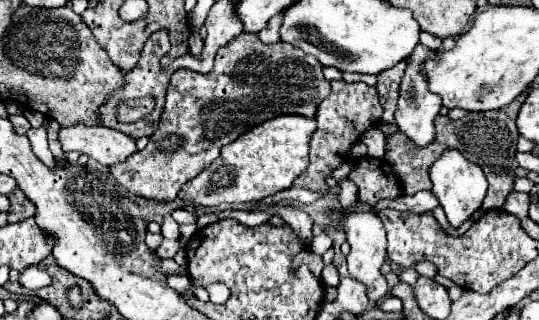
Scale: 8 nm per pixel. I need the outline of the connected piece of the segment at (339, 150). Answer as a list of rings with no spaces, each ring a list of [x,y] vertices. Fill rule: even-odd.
[[[333,80],[331,82],[331,94],[321,102],[321,106],[317,108],[315,120],[317,120],[317,130],[311,136],[309,142],[309,168],[293,182],[299,188],[307,188],[311,192],[319,192],[319,194],[327,194],[327,176],[331,176],[331,172],[335,168],[339,168],[343,164],[343,158],[347,158],[351,146],[355,142],[359,142],[359,138],[363,138],[363,134],[375,126],[375,122],[381,122],[381,114],[383,114],[383,106],[381,106],[381,98],[377,88],[367,86],[367,84],[347,84],[343,80]]]

